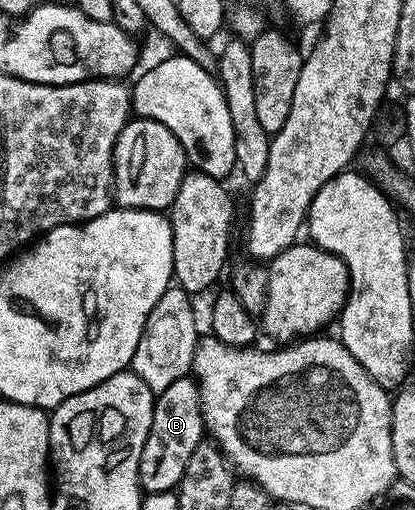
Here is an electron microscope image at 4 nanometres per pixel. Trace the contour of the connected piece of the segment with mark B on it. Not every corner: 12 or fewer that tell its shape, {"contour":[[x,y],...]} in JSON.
{"contour":[[182,376],[155,397],[141,489],[179,489],[205,436],[200,386]]}

